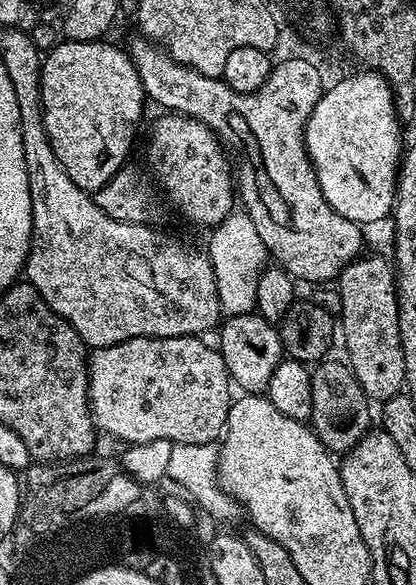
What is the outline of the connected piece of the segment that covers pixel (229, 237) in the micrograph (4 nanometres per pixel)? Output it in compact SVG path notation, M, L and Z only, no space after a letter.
M239 210L231 212L210 234L207 253L212 260L222 311L229 316L250 313L257 303L258 277L269 260L266 246L248 215Z

